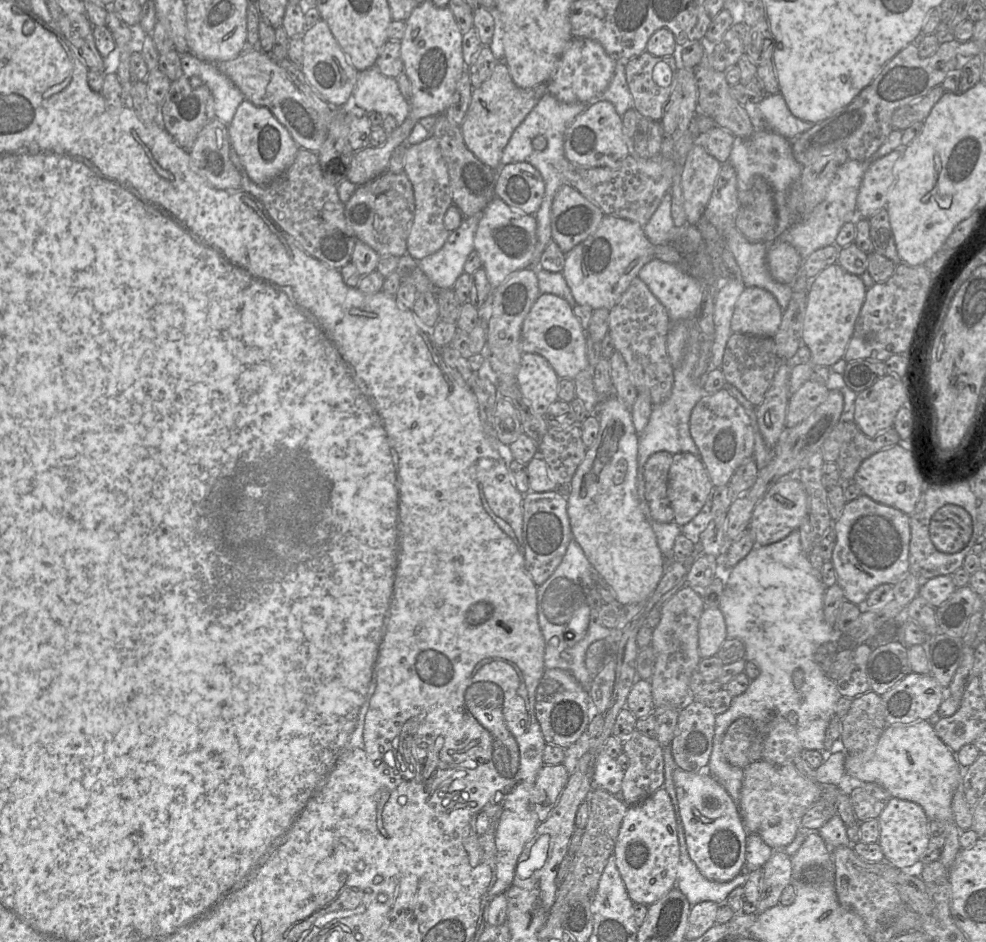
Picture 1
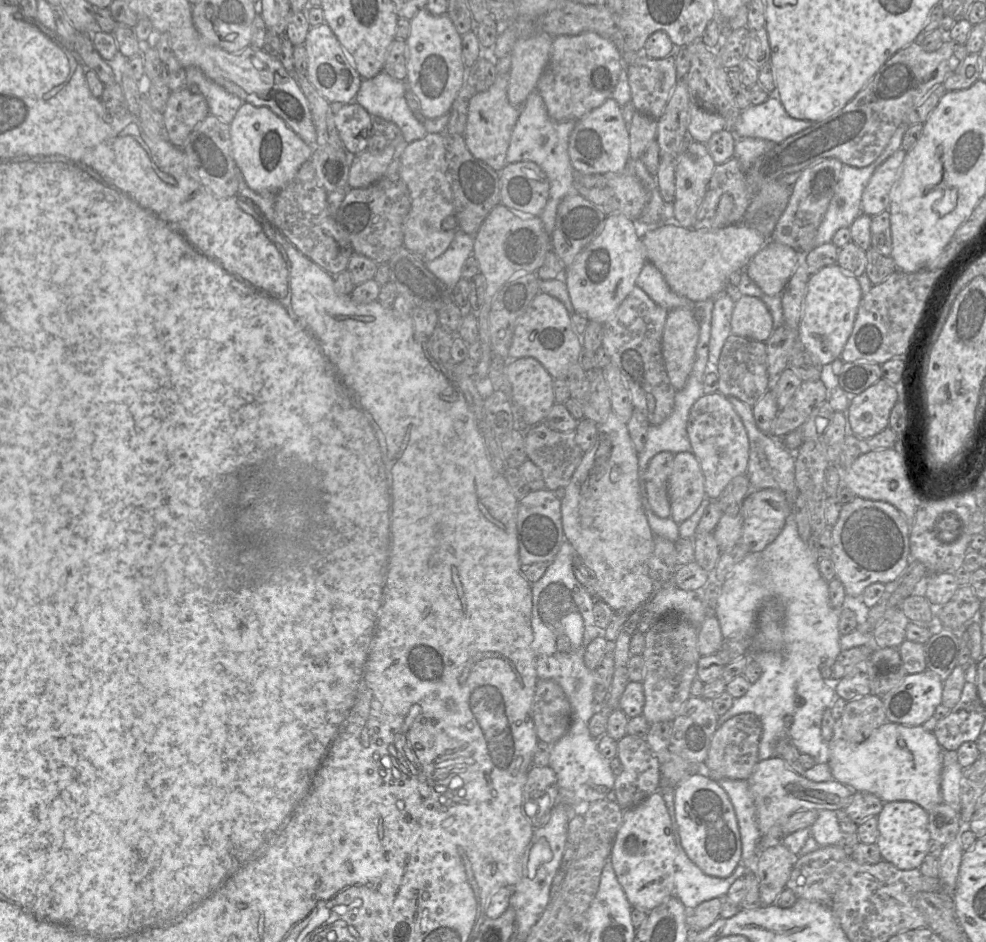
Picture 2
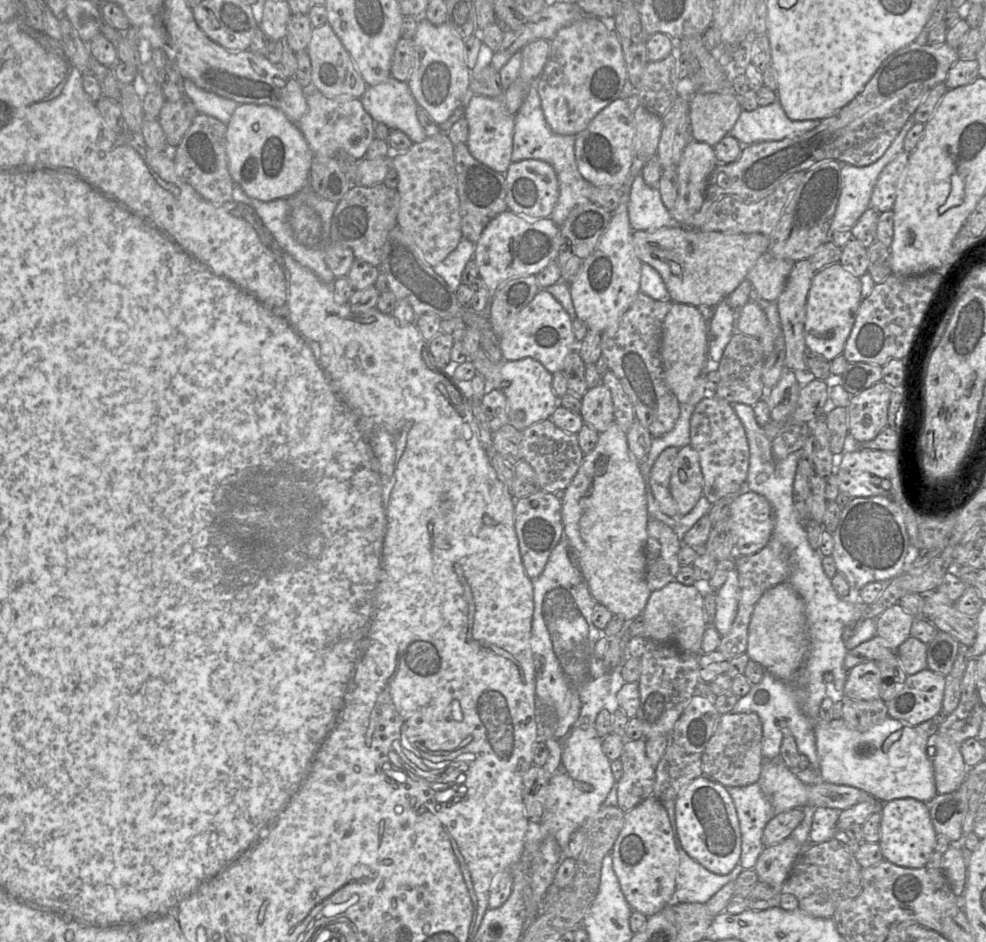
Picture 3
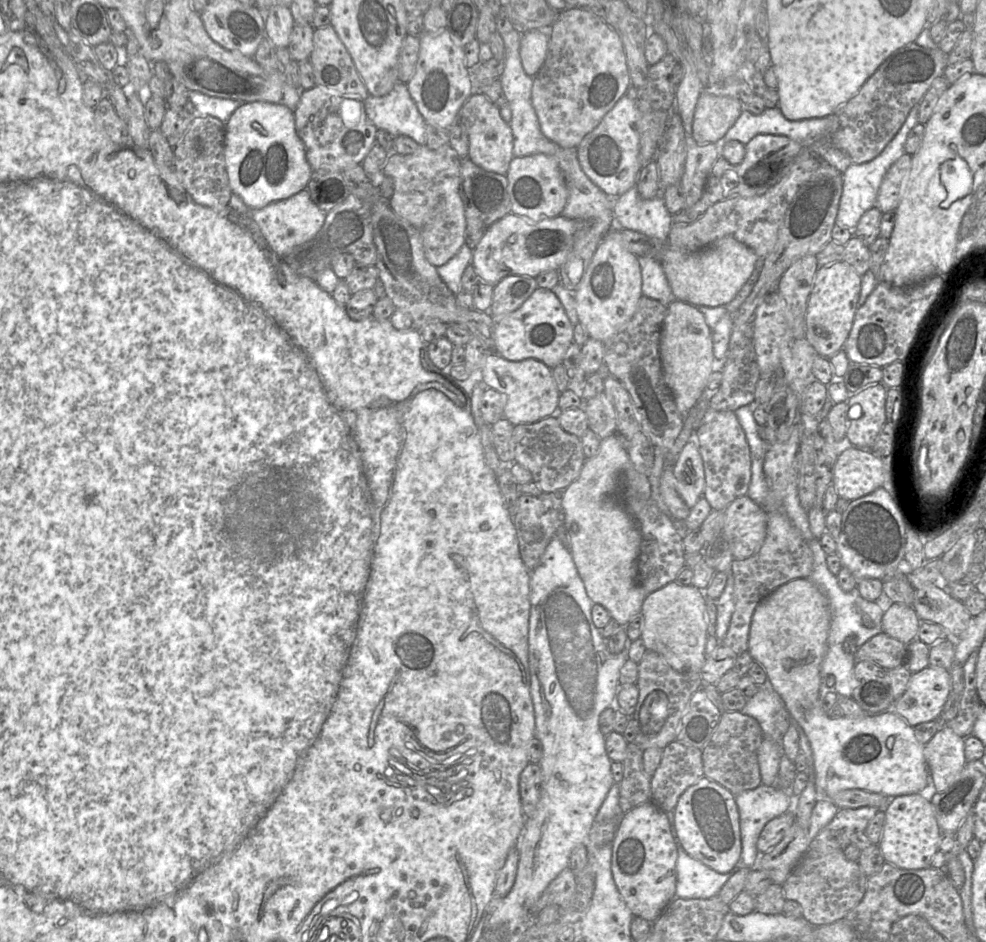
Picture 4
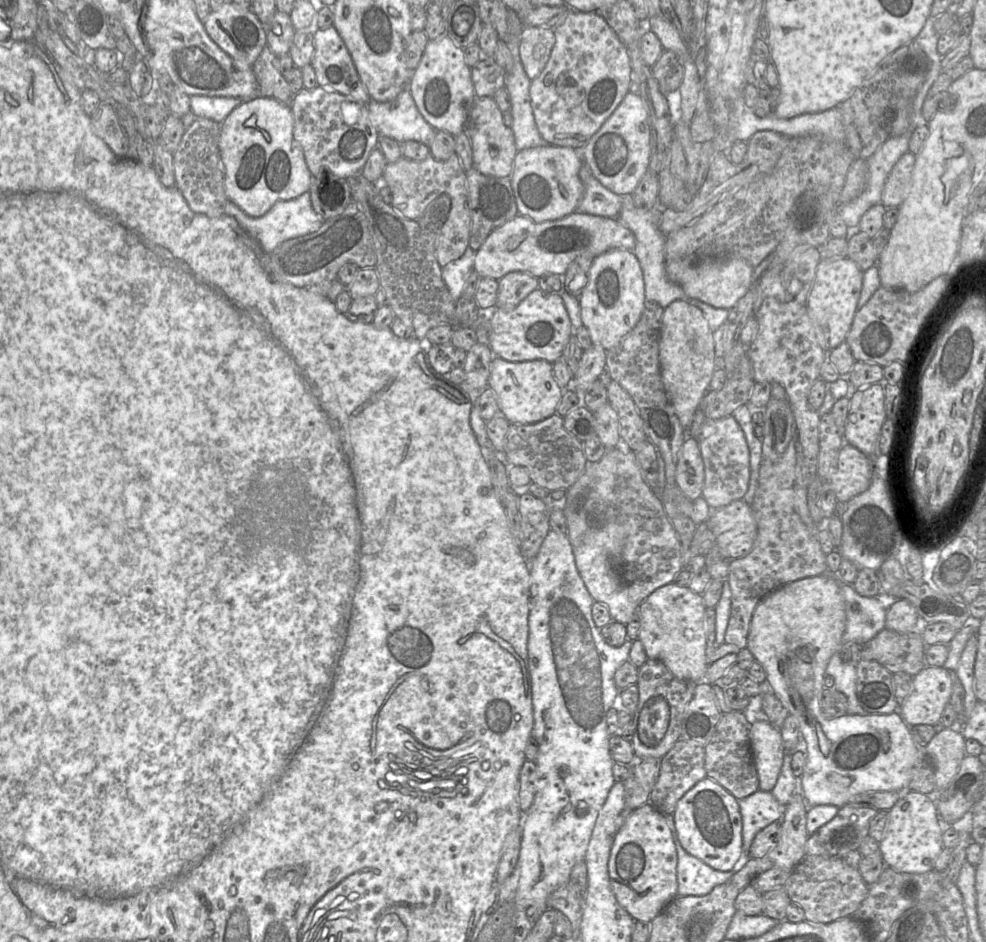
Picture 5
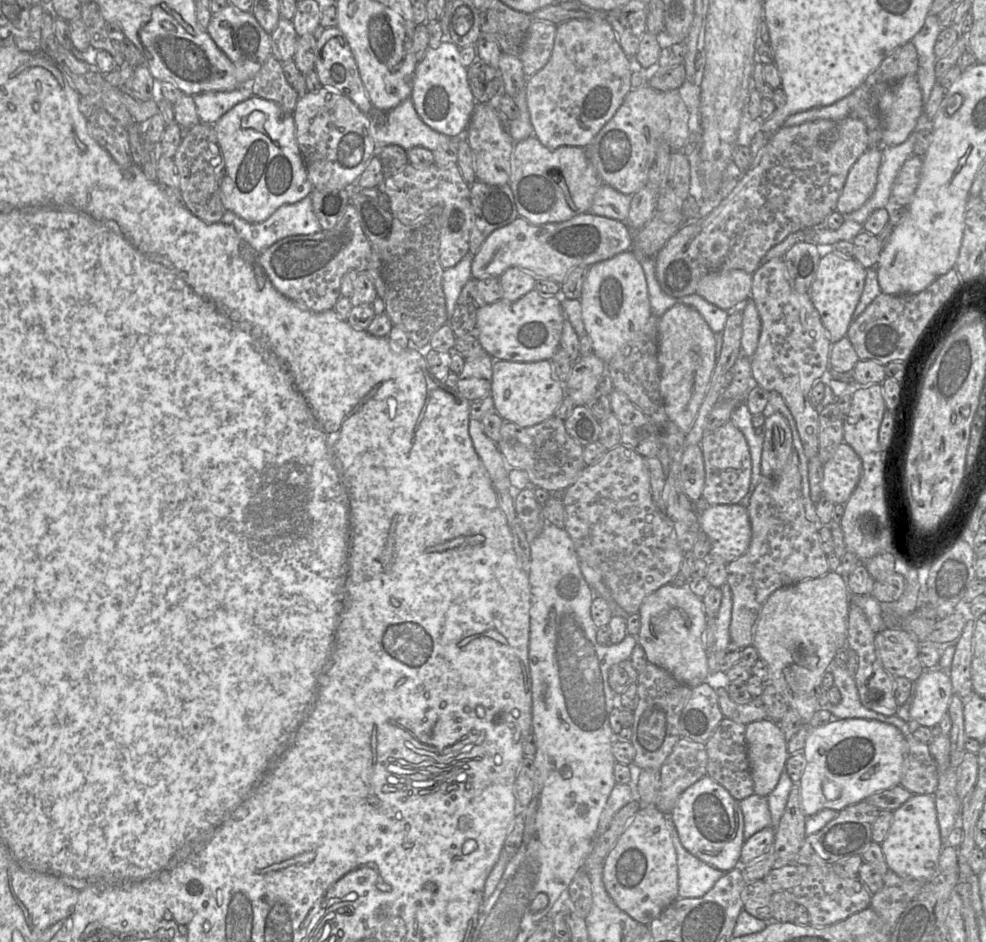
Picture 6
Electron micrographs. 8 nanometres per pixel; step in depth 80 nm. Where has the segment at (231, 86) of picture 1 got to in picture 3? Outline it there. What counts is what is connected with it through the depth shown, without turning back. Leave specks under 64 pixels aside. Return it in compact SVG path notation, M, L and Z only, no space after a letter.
M184 79L185 95L194 103L198 113L209 115L227 124L239 105L236 101L206 91L190 79Z

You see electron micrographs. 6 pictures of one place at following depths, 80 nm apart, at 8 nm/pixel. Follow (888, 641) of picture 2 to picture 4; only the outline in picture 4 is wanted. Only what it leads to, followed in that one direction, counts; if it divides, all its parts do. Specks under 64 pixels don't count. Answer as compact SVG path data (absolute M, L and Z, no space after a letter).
M885 601L882 609L881 624L885 634L904 644L917 638L921 621L912 606Z

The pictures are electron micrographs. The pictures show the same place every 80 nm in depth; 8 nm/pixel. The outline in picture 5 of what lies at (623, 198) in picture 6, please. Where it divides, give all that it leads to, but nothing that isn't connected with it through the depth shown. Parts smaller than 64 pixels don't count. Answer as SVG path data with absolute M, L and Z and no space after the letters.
M585 164L579 171L579 177L584 191L575 212L617 218L622 208L622 196L603 186Z

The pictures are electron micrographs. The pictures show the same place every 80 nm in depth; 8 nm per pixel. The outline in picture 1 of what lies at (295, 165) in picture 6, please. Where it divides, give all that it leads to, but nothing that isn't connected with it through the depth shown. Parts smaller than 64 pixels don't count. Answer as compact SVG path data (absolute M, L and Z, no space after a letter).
M244 99L228 125L232 149L237 154L249 178L258 185L267 185L282 174L294 161L299 146L288 130L265 106Z

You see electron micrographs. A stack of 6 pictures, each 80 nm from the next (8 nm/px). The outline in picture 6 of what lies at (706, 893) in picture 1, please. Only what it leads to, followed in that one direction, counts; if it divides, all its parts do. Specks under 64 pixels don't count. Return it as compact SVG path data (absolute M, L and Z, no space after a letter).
M669 825L677 856L678 897L699 898L706 894L725 872L701 861L681 844L678 834Z

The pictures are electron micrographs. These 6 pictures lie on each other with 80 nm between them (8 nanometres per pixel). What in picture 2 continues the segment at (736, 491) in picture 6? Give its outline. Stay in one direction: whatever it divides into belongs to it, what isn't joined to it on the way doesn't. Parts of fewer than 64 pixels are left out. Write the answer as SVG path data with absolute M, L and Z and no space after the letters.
M718 391L702 395L691 407L687 432L692 453L698 459L704 476L704 490L710 500L717 500L729 482L746 474L749 440L744 424L726 396Z

